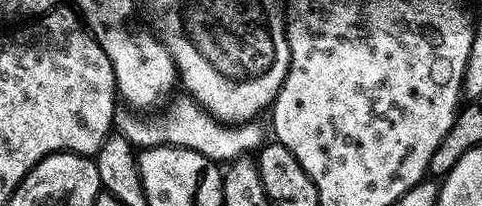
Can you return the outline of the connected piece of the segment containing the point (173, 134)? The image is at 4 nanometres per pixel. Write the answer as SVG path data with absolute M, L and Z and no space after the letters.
M192 107L186 108L185 111L176 111L173 115L164 115L161 119L137 117L128 113L128 116L125 119L123 116L122 119L122 127L124 123L122 135L136 149L181 147L194 153L202 153L202 157L212 160L217 165L231 165L237 159L259 152L260 148L265 146L266 138L264 139L264 131L259 127L259 122L225 125L216 122L207 111Z

